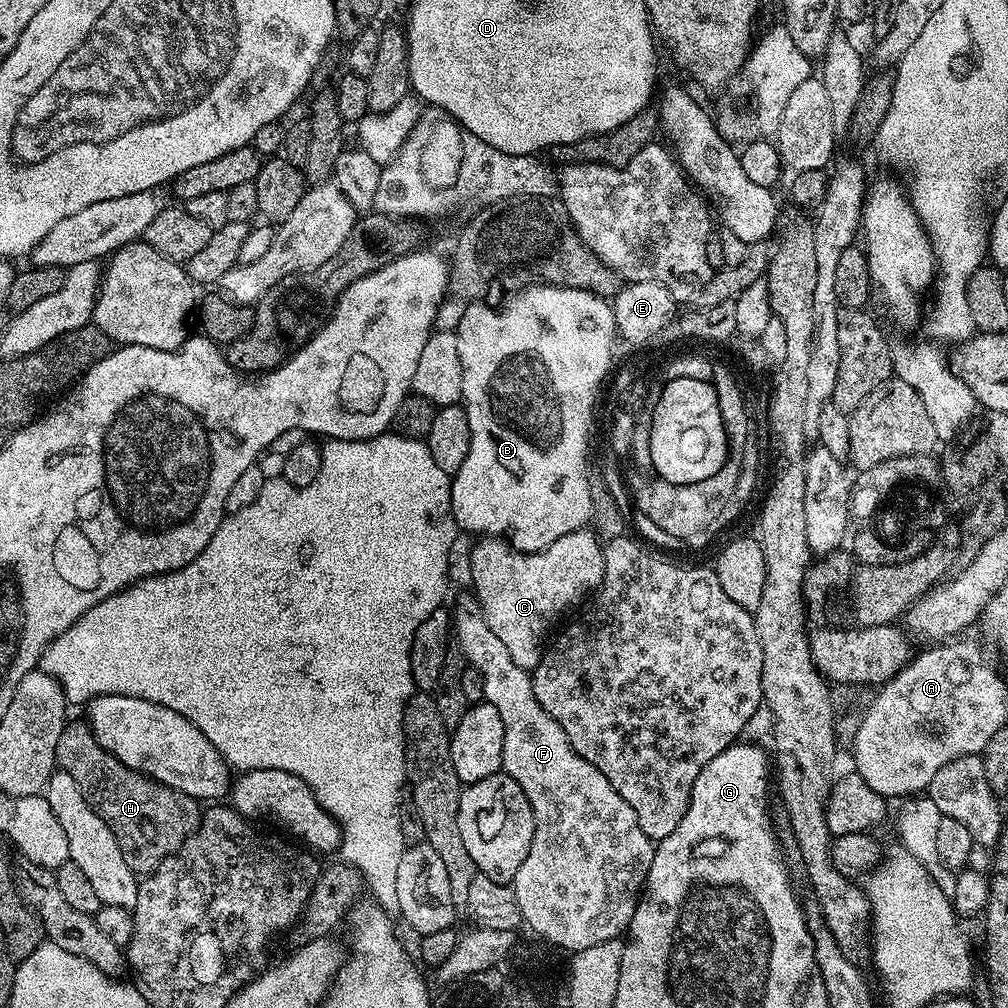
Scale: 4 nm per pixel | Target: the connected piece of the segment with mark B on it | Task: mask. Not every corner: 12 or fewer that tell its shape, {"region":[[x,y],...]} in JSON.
{"region":[[529,284],[455,329],[457,529],[592,519],[608,308]]}

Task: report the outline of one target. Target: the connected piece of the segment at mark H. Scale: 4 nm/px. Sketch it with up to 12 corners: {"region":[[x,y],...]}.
{"region":[[65,723],[56,766],[147,874],[200,824],[201,801],[118,762]]}

